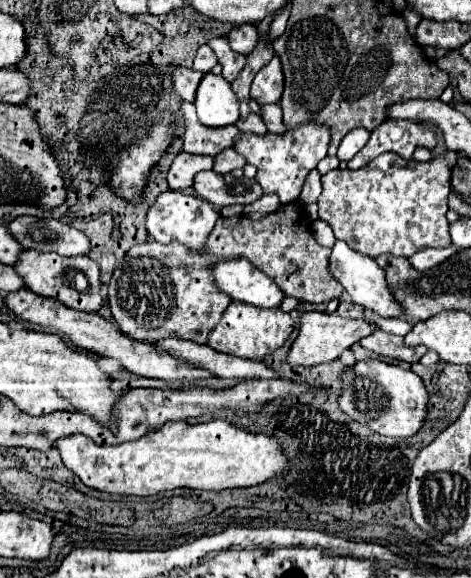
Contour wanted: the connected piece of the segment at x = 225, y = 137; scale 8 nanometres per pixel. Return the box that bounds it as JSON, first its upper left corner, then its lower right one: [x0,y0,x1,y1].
[180,102,238,156]

